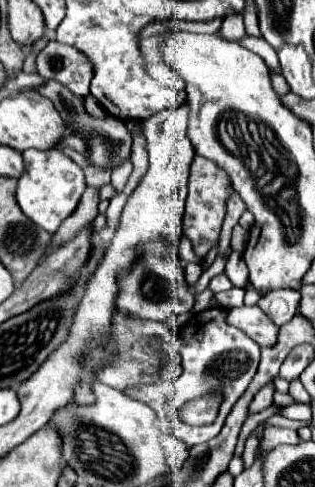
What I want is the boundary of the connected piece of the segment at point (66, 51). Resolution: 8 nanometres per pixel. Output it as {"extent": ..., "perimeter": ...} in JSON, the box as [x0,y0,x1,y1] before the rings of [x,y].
{"extent":[37,40,93,96],"perimeter":[[[55,40],[47,42],[37,54],[37,72],[47,80],[57,80],[75,96],[89,96],[93,66],[87,56],[73,46],[63,46]]]}

